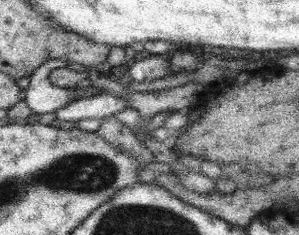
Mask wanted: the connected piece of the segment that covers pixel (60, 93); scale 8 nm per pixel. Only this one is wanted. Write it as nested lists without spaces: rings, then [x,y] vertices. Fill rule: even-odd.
[[[49,59],[40,65],[30,75],[28,89],[25,90],[25,103],[34,113],[51,113],[65,107],[68,103],[83,99],[80,97],[85,88],[75,88],[73,92],[68,88],[57,87],[48,80],[51,70],[66,67],[66,59]]]

